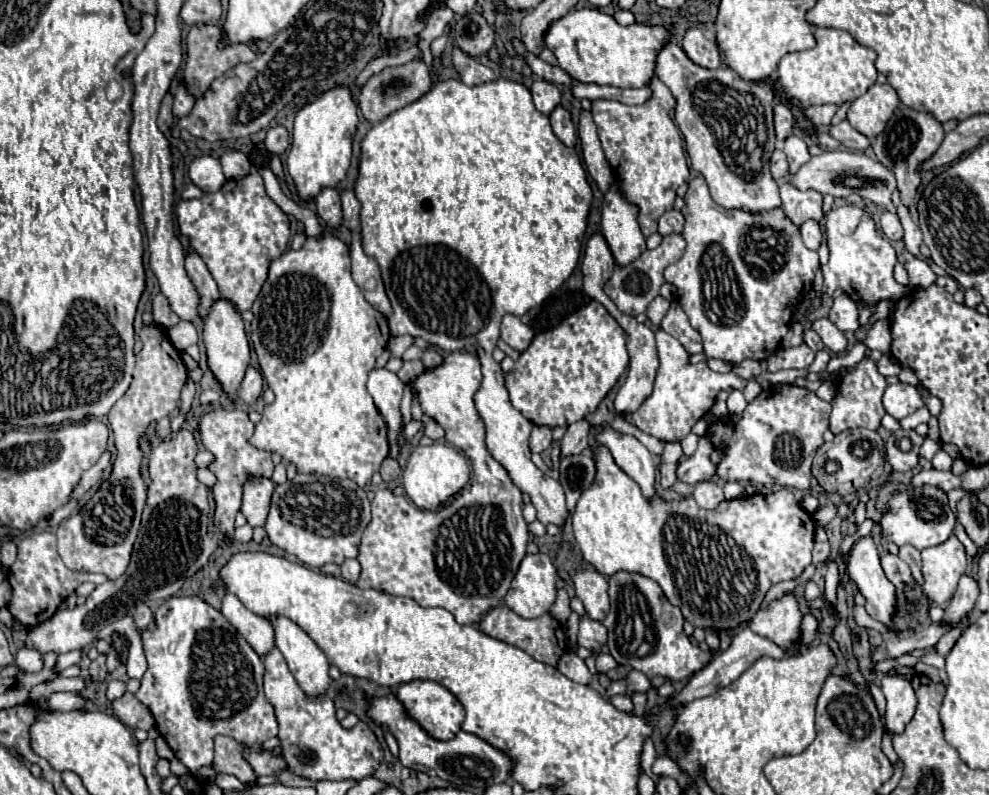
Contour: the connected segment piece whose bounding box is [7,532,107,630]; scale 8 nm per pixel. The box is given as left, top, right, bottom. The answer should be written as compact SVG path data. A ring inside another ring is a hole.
M53 532L31 534L31 536L19 540L17 560L9 568L9 582L13 588L13 598L7 604L7 610L13 614L13 618L21 626L25 626L27 630L33 630L39 624L43 624L45 620L49 620L57 612L61 602L69 594L73 594L79 584L83 584L87 580L105 582L107 578L105 578L105 574L77 574L77 572L69 570L57 554L57 538Z

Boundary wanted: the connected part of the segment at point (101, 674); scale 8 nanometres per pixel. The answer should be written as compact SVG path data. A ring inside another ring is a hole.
M99 654L97 660L93 660L89 666L89 674L91 676L91 682L103 682L107 678L107 668L105 668L105 656Z

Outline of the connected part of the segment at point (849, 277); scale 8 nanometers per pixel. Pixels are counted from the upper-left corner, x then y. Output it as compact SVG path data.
M853 204L833 208L827 214L825 228L827 228L827 244L829 244L829 262L821 268L825 294L833 294L837 288L841 288L855 302L859 300L881 302L893 296L895 300L899 300L905 292L909 292L907 286L901 286L893 280L893 266L897 262L895 250L889 244L889 240L885 240L877 232L873 218L865 210Z

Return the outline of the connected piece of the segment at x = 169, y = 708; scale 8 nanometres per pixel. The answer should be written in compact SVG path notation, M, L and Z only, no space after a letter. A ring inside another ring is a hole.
M171 596L169 600L165 600L157 612L155 612L155 626L153 630L147 629L141 634L143 638L143 648L145 648L145 656L147 656L147 672L145 676L141 678L141 688L139 692L135 694L153 714L155 718L155 726L159 730L159 734L167 740L167 744L171 746L171 750L175 752L175 756L191 770L195 772L197 768L201 766L209 766L213 762L213 738L217 734L225 734L225 736L231 736L235 738L237 742L265 742L267 738L273 738L277 736L279 732L279 724L277 724L277 718L275 718L275 710L271 706L271 702L267 700L265 692L263 692L263 662L261 662L261 656L249 646L249 642L245 638L241 638L241 634L225 620L225 616L215 610L211 604L207 604L203 598L199 596Z

